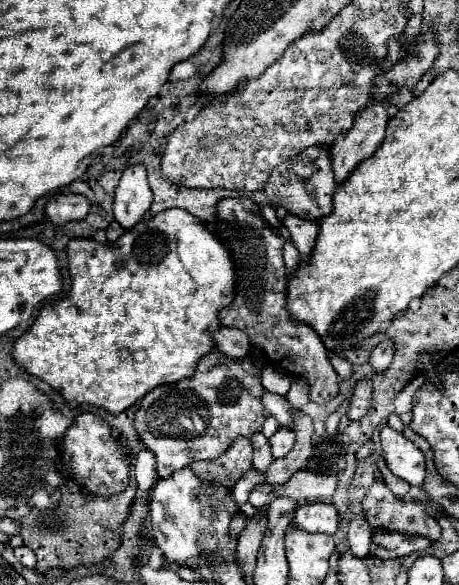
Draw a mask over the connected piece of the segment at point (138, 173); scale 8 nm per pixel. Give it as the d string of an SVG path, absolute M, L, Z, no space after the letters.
M128 167L116 187L114 195L114 217L130 231L142 221L152 205L152 191L146 179L144 167Z

